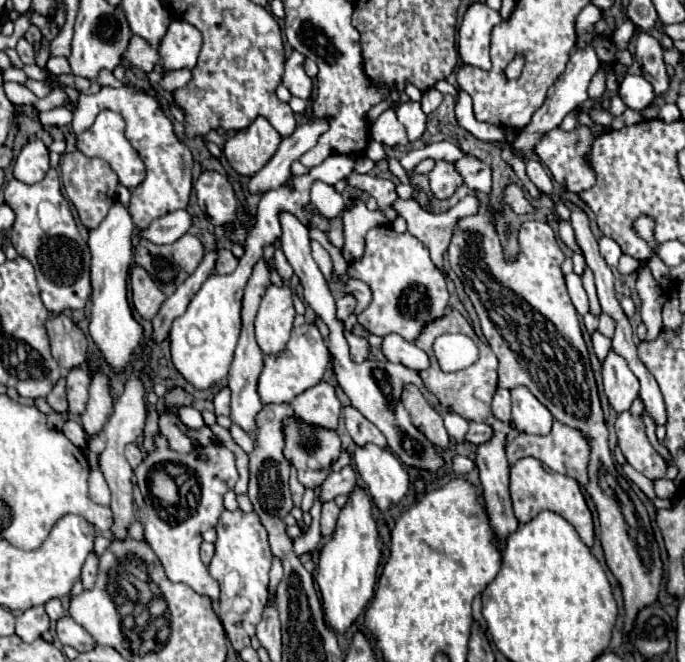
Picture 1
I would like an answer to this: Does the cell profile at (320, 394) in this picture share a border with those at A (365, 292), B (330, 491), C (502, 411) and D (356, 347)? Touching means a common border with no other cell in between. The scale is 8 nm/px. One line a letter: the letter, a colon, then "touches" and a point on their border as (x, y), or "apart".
A: apart
B: apart
C: apart
D: apart

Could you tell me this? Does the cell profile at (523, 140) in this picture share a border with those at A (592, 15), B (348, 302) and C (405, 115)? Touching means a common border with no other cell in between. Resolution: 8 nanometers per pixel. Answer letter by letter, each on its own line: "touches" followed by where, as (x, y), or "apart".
A: touches (591, 30)
B: apart
C: apart

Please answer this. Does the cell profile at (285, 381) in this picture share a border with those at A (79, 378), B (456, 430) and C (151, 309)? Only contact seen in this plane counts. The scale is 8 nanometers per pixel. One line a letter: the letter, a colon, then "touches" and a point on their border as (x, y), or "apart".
A: apart
B: apart
C: apart

